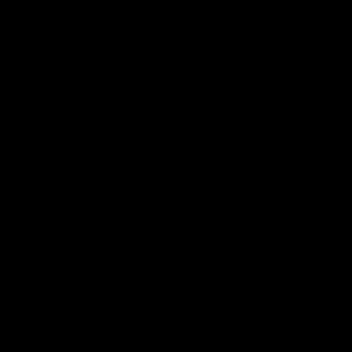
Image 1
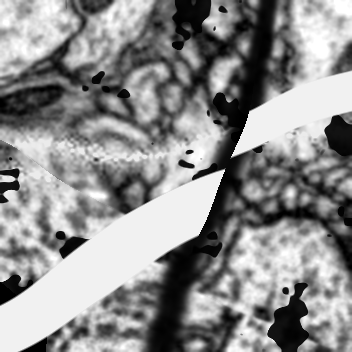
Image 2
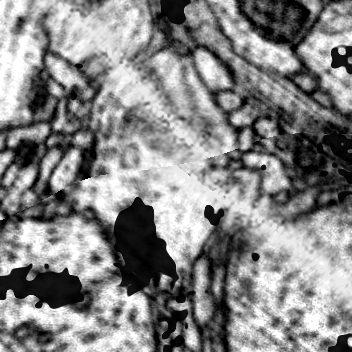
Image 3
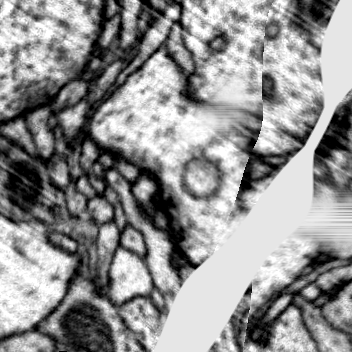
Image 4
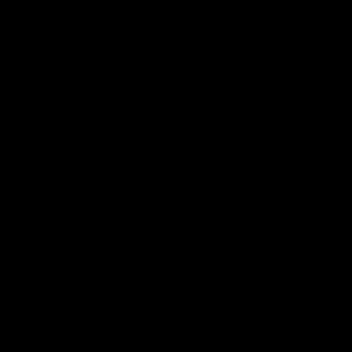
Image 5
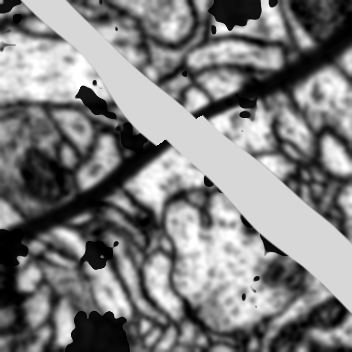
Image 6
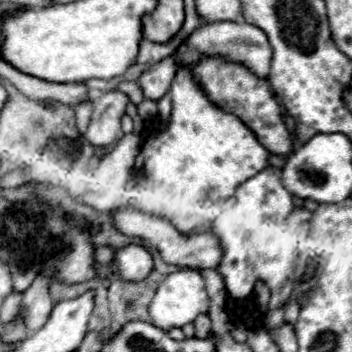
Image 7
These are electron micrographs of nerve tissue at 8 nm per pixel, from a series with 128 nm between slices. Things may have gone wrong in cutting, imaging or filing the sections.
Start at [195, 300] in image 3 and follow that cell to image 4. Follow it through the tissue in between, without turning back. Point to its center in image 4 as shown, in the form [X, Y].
[131, 6]

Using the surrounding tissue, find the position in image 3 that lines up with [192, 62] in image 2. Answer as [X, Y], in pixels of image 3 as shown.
[204, 105]

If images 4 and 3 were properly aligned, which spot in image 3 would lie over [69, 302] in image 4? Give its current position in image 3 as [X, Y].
[284, 34]

